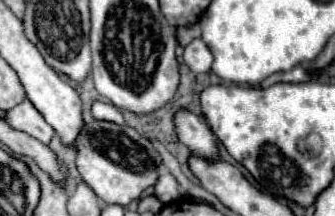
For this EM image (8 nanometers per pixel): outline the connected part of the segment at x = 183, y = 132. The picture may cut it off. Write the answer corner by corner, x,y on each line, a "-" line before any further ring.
177,112
175,124
177,124
179,142
183,142
195,156
209,162
219,160
217,140
207,122
203,122
199,116
191,112

